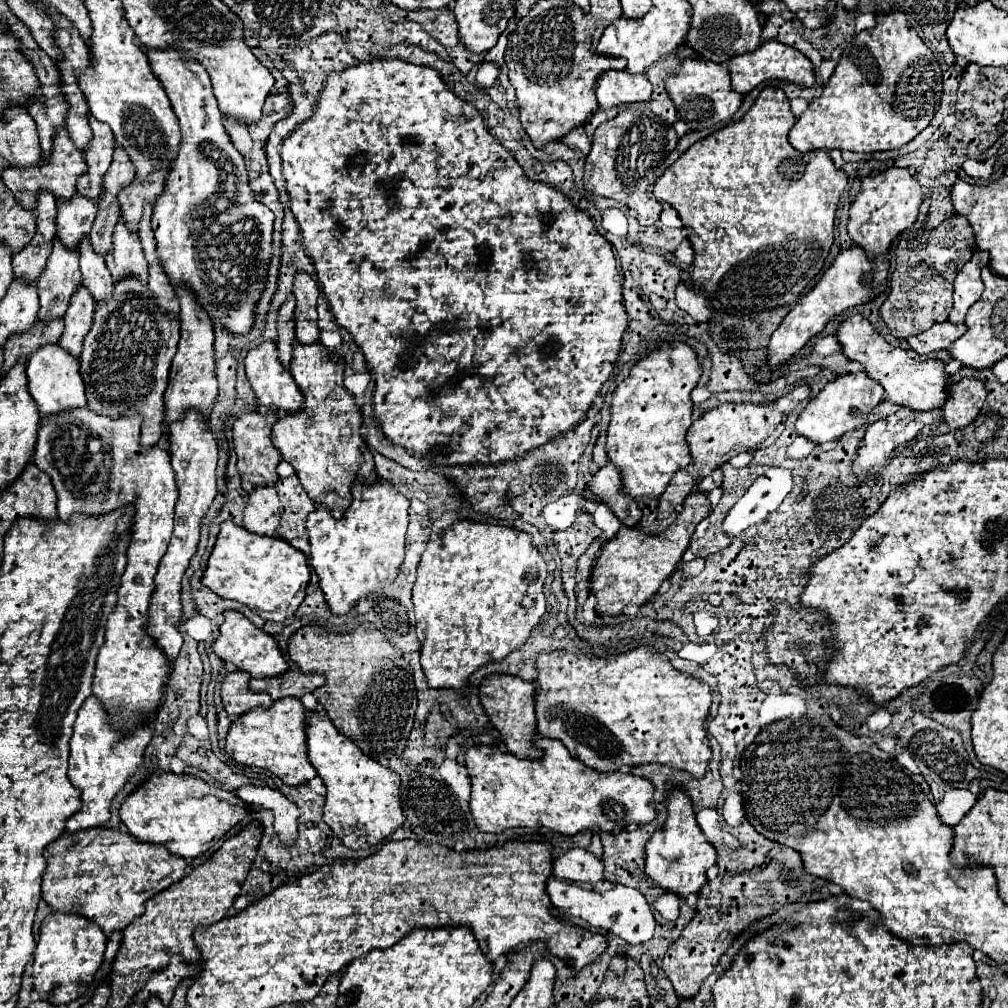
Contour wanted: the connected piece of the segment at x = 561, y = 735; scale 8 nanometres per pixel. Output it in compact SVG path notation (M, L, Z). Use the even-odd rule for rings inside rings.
M639 647L603 659L553 651L537 657L537 671L537 733L559 739L569 753L587 767L599 773L613 773L645 763L661 763L687 771L693 779L705 775L713 755L705 731L711 689L699 679L677 671L655 649Z

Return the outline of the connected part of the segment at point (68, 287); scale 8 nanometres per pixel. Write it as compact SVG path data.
M59 239L53 241L53 253L47 261L47 267L37 281L39 293L39 319L53 321L61 319L69 307L71 297L81 287L79 271L79 253L65 249Z

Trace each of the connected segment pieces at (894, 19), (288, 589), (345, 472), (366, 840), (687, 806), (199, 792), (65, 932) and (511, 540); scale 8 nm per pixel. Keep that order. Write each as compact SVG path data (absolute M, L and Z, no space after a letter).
M897 9L877 15L877 25L857 33L843 49L843 55L825 83L819 99L811 101L807 111L797 119L789 131L789 143L801 153L809 151L887 151L907 145L933 119L941 105L941 67L929 47L921 41L917 31L909 25L905 15Z
M225 521L221 523L221 531L201 583L223 599L241 601L263 617L271 615L271 621L285 621L305 599L309 567L303 551L291 543L275 537L261 537L247 531L245 527Z
M299 341L293 343L293 361L289 365L289 371L299 385L301 393L305 395L305 409L301 413L289 413L283 415L277 425L273 427L273 445L281 451L283 459L291 463L295 469L301 485L309 493L309 497L329 509L331 517L341 519L351 503L351 487L355 481L363 485L373 485L379 481L379 475L375 471L373 455L369 453L363 437L361 437L361 411L355 405L353 395L343 387L343 371L345 363L337 353L327 351L319 343L311 345L301 345Z
M325 713L309 715L307 747L309 759L327 787L323 819L345 847L369 849L405 823L405 813L399 797L401 781L395 771L383 767L375 759L369 759L343 733L335 729Z
M679 789L671 791L667 809L669 809L669 817L663 829L655 831L645 847L645 873L663 891L675 893L685 899L693 893L699 893L701 885L707 881L705 875L707 869L713 867L717 861L717 853L713 845L705 839L701 827L697 825L691 799L683 791Z
M155 773L121 805L121 821L129 833L145 843L165 845L173 855L195 859L235 827L249 813L249 805L235 793L209 785L191 775Z
M51 913L43 919L39 941L33 959L33 989L43 1001L53 1005L65 1005L91 987L95 973L103 963L107 937L105 933L89 919L81 915Z
M445 513L441 519L437 519L433 523L433 531L437 533L429 543L425 553L421 555L421 563L417 567L417 581L413 585L413 605L415 605L415 617L417 617L417 637L421 641L421 667L423 673L427 677L429 687L433 689L453 689L459 695L467 695L469 693L469 677L483 665L491 663L491 661L501 661L505 659L509 653L513 653L515 649L521 649L523 643L527 641L531 629L541 621L543 613L545 613L545 595L541 591L543 581L547 577L547 567L543 557L537 553L535 545L531 543L531 537L523 531L515 531L509 527L501 527L501 525L489 525L489 523L473 523L473 521L461 521L455 513Z

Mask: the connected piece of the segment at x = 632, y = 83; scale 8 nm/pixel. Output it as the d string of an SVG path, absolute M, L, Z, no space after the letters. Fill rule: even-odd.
M607 71L597 81L597 101L599 109L603 111L629 103L645 103L649 99L651 99L651 83L647 81L645 75L633 75L629 71Z

